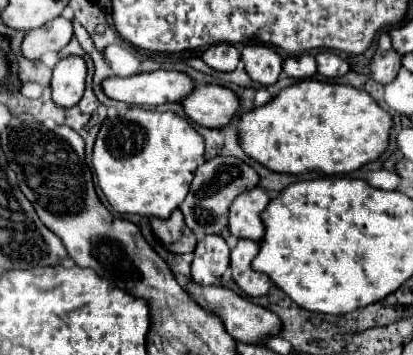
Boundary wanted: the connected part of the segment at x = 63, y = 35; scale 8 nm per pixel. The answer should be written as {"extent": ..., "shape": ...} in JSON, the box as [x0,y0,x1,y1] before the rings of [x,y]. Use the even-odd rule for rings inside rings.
{"extent":[21,16,73,60],"shape":[[[63,16],[47,22],[39,30],[29,30],[21,44],[21,54],[27,60],[39,60],[45,52],[59,52],[73,38],[73,26]]]}

